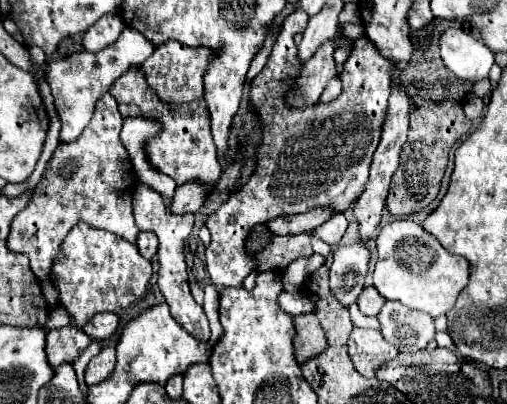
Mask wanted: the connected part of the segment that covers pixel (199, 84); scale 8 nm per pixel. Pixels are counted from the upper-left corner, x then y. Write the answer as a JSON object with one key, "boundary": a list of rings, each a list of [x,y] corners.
{"boundary":[[[165,42],[153,52],[153,56],[149,56],[149,60],[141,64],[141,68],[149,80],[149,86],[157,90],[161,100],[169,104],[185,104],[203,98],[203,74],[205,64],[209,64],[209,56],[211,52],[207,48],[191,48],[183,46],[181,42]]]}

